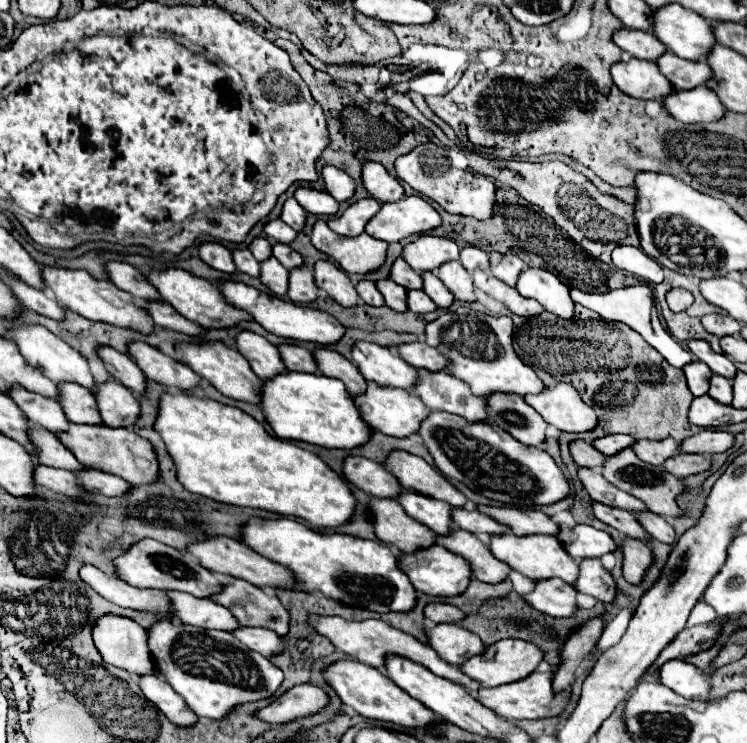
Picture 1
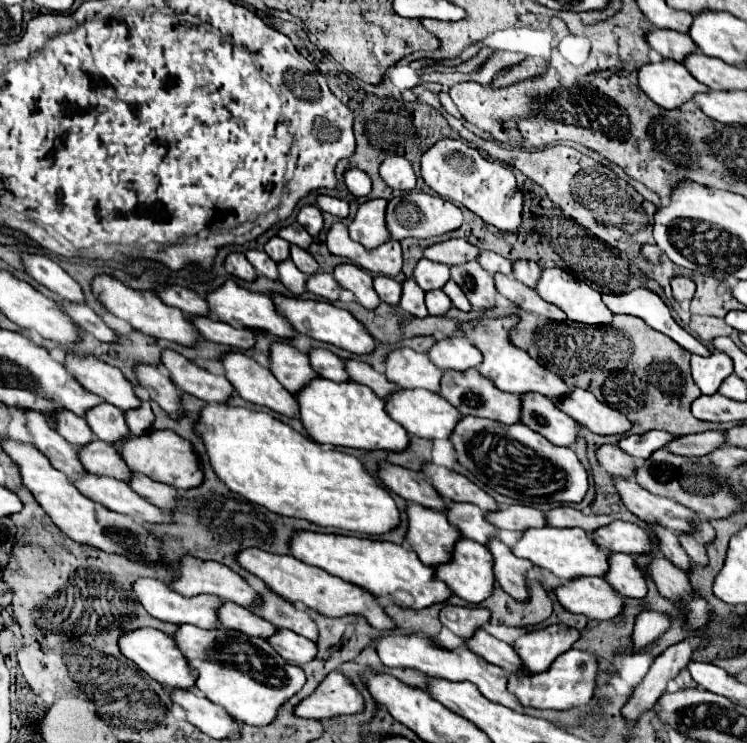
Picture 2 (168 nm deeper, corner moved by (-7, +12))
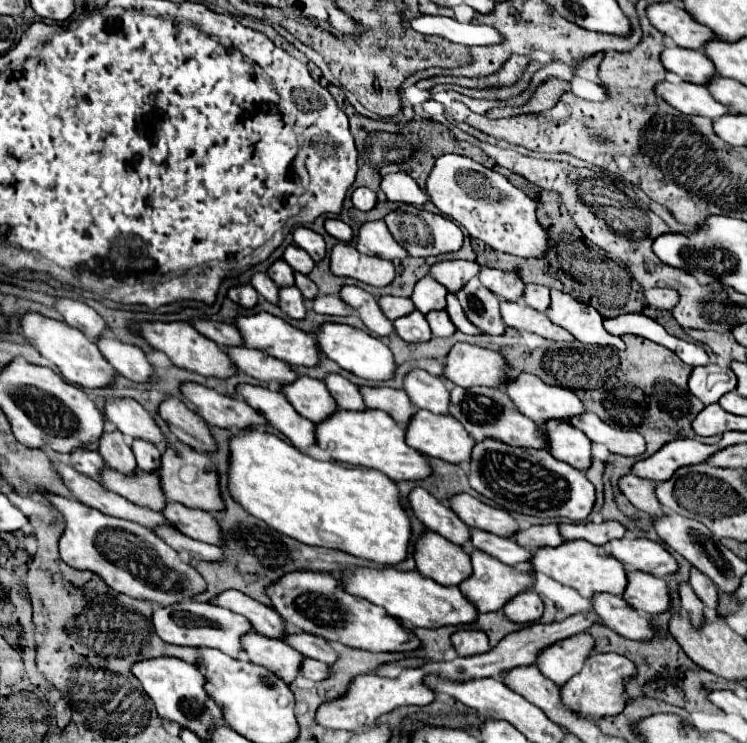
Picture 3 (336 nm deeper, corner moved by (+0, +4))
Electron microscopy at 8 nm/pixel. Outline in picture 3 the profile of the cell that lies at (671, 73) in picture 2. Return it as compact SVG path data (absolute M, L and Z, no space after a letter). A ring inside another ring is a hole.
M662 80L660 84L656 84L654 92L658 98L672 104L672 108L684 114L698 114L706 118L718 118L722 114L728 114L728 108L716 102L710 96L710 92L698 84L688 84L688 82L672 84L668 80Z

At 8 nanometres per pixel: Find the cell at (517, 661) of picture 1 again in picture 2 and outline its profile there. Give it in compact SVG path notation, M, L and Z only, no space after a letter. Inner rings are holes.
M557 624L521 636L515 642L515 650L519 652L523 664L537 674L549 670L555 658L571 650L571 646L579 640L579 636L581 636L579 630Z

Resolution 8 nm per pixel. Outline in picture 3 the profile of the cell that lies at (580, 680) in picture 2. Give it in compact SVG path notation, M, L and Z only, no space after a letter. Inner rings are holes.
M592 654L588 656L588 662L584 662L584 668L560 688L560 694L564 696L564 704L568 704L572 712L580 712L580 716L592 716L594 720L604 716L616 716L624 710L624 696L620 684L624 682L624 678L630 678L634 674L636 668L626 656Z

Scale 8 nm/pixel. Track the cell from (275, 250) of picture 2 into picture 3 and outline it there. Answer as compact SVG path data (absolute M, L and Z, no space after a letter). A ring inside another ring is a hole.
M276 260L270 266L270 278L278 286L292 286L294 284L294 272L292 272L292 268L288 268L288 264L284 264L284 260Z

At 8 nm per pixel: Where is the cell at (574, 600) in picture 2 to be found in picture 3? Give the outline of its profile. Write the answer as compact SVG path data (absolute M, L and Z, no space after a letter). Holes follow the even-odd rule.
M608 594L592 596L592 610L606 628L614 630L624 638L630 640L652 638L652 624L648 614L634 610L620 596L608 596Z

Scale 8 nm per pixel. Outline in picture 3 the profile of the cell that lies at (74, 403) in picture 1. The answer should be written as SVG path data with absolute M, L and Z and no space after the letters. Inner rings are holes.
M120 430L104 432L100 436L100 442L98 442L98 452L100 452L100 456L104 458L104 462L110 468L116 468L116 470L120 470L124 474L132 474L134 468L136 468L132 448L126 444Z

